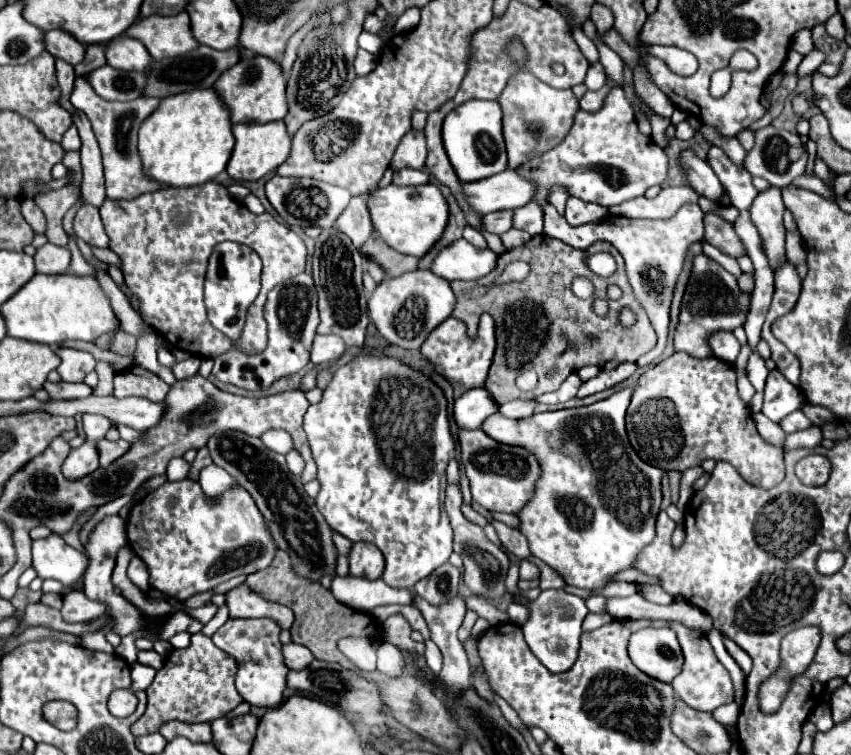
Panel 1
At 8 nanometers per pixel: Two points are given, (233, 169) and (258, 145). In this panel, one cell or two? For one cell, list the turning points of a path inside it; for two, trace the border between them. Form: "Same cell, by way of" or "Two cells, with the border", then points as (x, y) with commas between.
Same cell, by way of (247, 157)

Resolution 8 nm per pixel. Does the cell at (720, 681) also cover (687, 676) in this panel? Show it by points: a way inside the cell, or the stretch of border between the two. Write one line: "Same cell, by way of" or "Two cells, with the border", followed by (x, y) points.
Same cell, by way of (704, 685)

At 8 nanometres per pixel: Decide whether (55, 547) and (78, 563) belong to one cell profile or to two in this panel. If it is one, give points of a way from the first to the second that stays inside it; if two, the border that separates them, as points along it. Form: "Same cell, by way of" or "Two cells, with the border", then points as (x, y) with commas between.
Same cell, by way of (67, 556)

